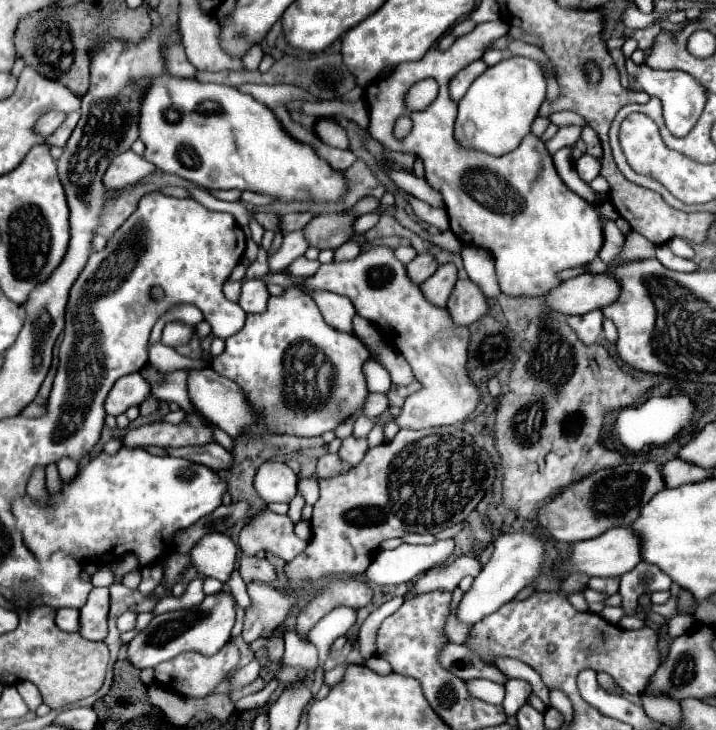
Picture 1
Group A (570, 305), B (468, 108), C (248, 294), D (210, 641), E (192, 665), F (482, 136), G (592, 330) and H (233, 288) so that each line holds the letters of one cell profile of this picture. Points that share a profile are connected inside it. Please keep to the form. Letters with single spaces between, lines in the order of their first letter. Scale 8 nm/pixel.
A
B F
C
D
E
G
H

